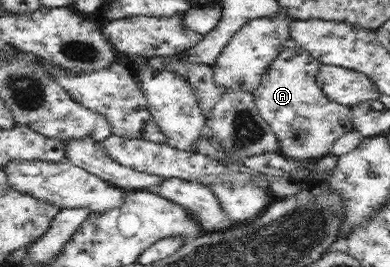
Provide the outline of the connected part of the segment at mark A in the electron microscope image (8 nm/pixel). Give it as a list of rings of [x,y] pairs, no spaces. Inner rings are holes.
[[[291,36],[278,51],[269,67],[260,73],[252,93],[259,112],[281,140],[279,153],[300,161],[317,161],[323,156],[331,155],[334,143],[344,133],[355,129],[353,106],[345,106],[328,98],[318,82],[322,64],[313,59]]]

